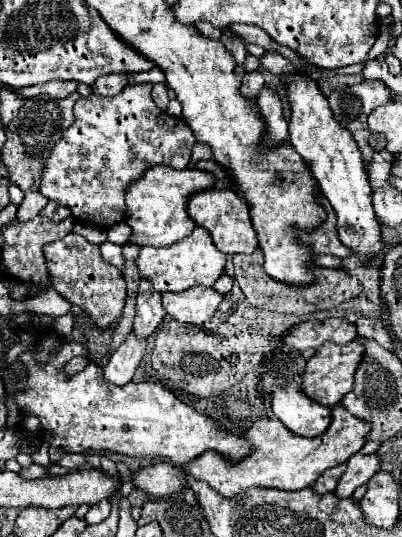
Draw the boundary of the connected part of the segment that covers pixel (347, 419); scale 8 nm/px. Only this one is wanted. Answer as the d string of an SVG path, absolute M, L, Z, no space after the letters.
M334 406L334 418L330 428L316 436L304 438L294 432L288 432L280 420L258 420L246 432L246 440L254 446L254 454L244 458L242 462L228 462L218 452L204 452L196 460L190 462L190 474L196 480L210 484L222 496L236 496L250 486L264 486L264 488L278 488L278 490L302 490L316 482L316 478L338 464L348 462L352 454L356 454L368 436L368 422L352 416L344 406Z

